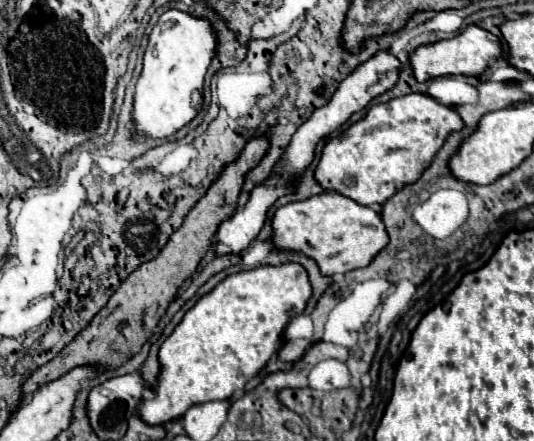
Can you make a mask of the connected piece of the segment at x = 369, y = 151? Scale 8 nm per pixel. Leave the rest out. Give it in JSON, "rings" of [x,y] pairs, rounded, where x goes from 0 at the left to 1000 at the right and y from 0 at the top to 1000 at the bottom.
{"rings":[[[764,213],[738,222],[723,236],[704,236],[689,249],[689,259],[678,272],[659,281],[637,308],[610,322],[603,340],[603,358],[588,385],[588,408],[603,422],[603,431],[640,440],[678,467],[719,463],[745,426],[779,413],[787,404],[787,390],[805,372],[809,354],[831,327],[835,308],[850,295],[861,295],[865,286],[869,277],[843,240],[820,236],[798,213]]]}

